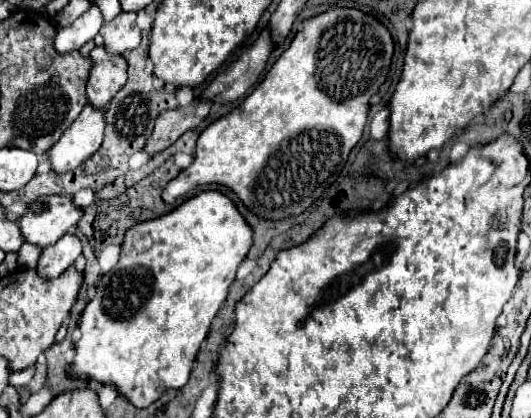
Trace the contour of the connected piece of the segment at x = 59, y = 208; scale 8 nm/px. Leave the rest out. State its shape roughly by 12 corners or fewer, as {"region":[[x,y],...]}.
{"region":[[39,196],[19,218],[43,250],[73,230],[83,210],[69,196]]}

